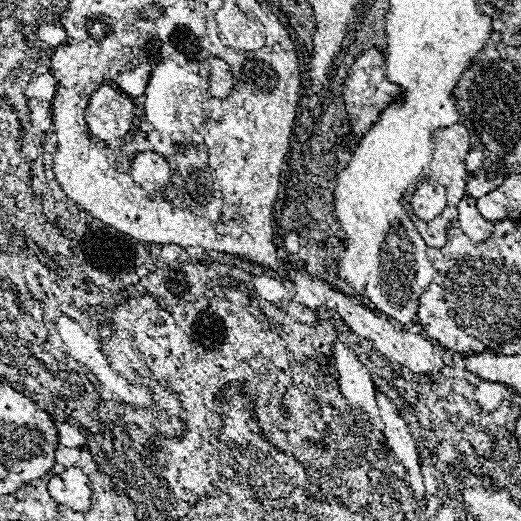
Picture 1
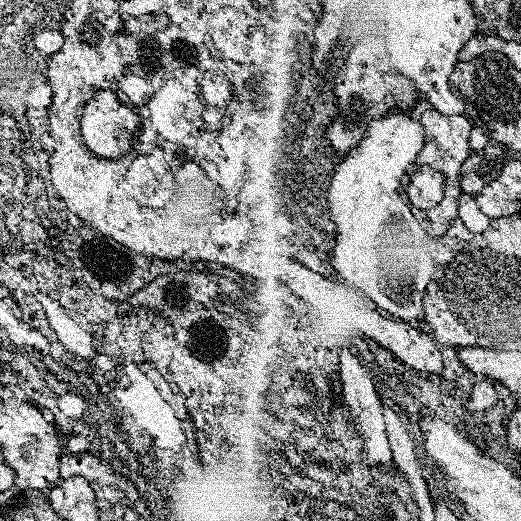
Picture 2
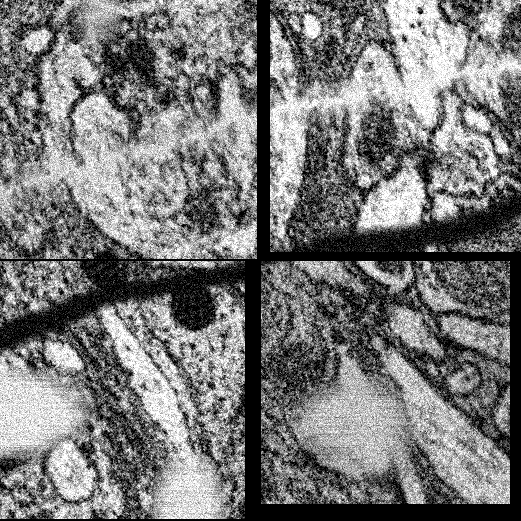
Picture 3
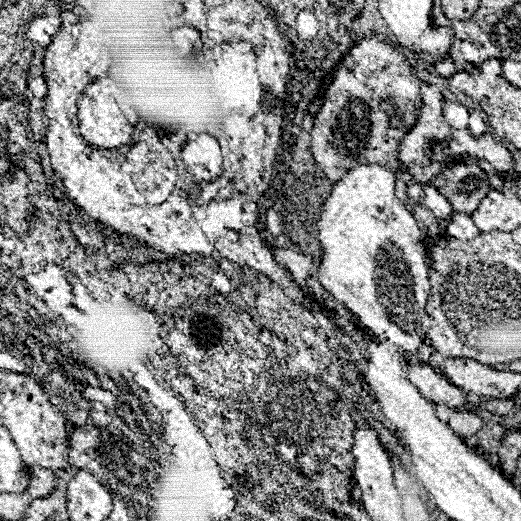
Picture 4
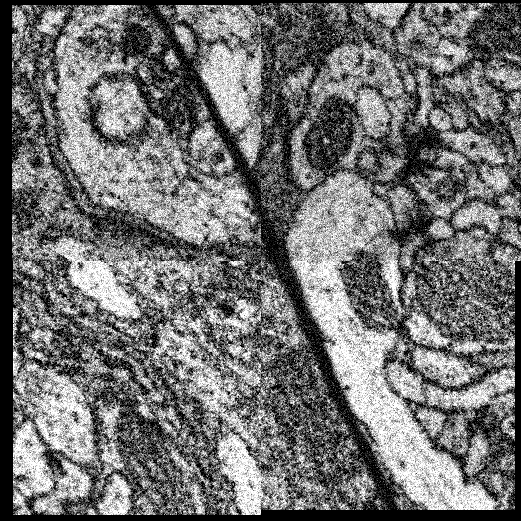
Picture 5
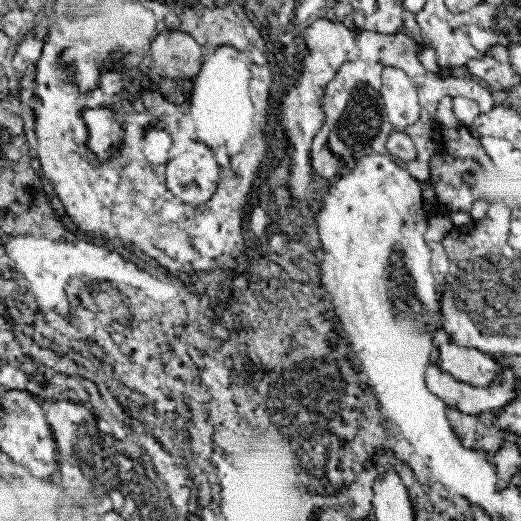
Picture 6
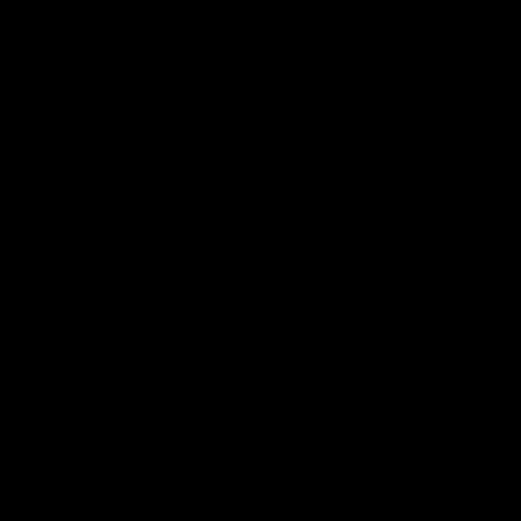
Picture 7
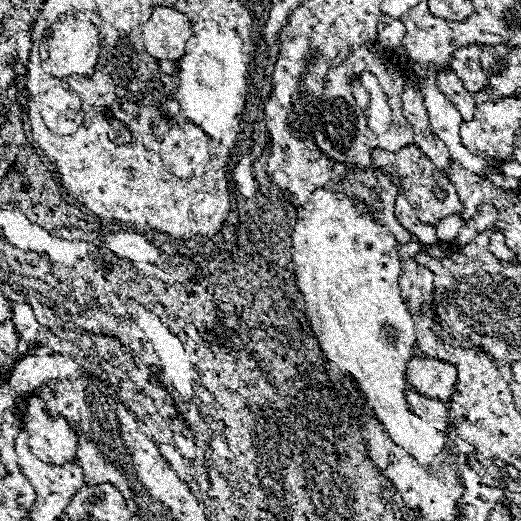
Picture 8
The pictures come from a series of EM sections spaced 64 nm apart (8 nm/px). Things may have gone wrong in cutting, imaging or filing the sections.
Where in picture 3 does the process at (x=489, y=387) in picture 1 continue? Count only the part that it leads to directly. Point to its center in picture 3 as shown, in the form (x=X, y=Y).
(x=466, y=379)

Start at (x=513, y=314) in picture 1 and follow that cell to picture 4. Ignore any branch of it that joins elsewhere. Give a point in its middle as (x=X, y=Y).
(x=485, y=305)

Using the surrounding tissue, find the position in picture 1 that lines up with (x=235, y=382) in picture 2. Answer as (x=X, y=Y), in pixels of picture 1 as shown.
(x=233, y=372)

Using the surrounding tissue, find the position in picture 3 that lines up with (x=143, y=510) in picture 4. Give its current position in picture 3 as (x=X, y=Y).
(x=130, y=487)

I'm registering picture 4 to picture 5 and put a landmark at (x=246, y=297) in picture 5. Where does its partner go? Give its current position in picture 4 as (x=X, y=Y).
(x=224, y=321)

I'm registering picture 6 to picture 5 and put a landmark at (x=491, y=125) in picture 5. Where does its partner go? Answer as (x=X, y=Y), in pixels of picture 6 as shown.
(x=515, y=111)

